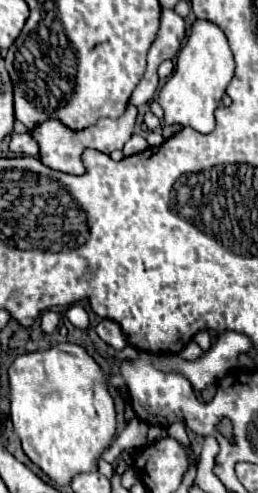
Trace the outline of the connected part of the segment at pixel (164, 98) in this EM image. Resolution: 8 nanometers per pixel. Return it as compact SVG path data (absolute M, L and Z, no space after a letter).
M196 20L178 52L172 76L158 94L158 102L164 110L164 124L190 126L200 134L210 134L214 130L214 110L220 106L232 76L234 60L224 32L208 20Z

